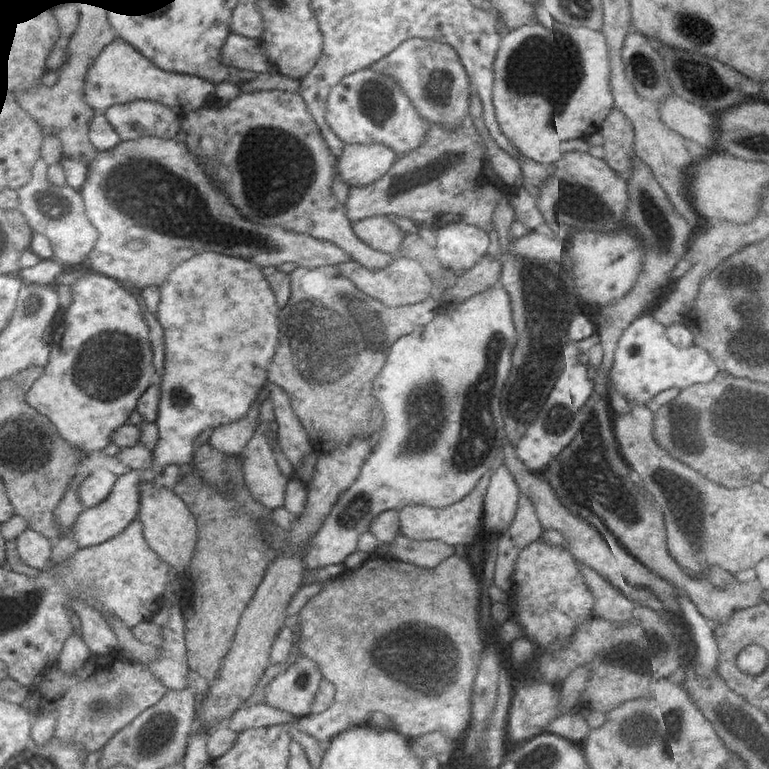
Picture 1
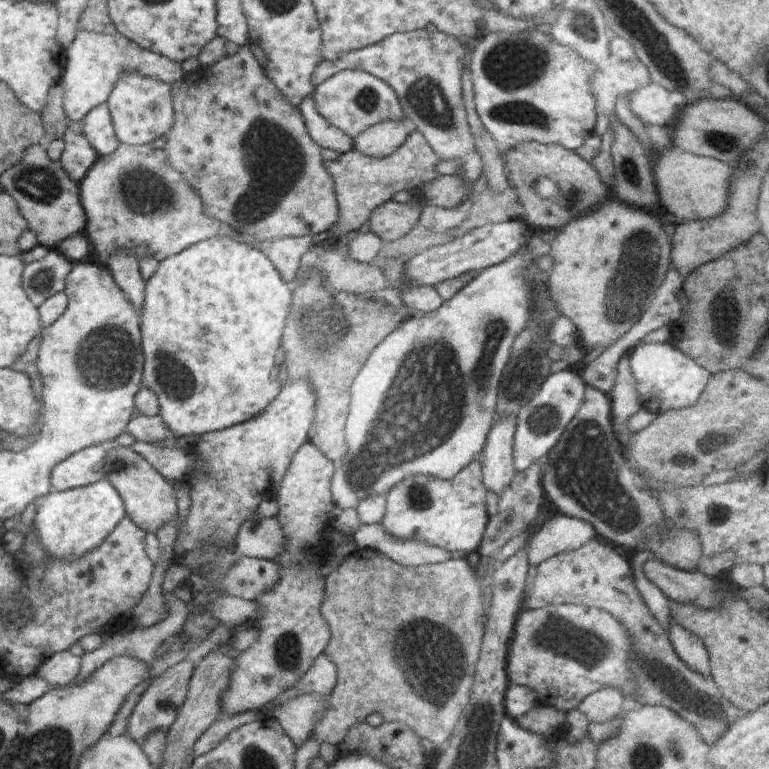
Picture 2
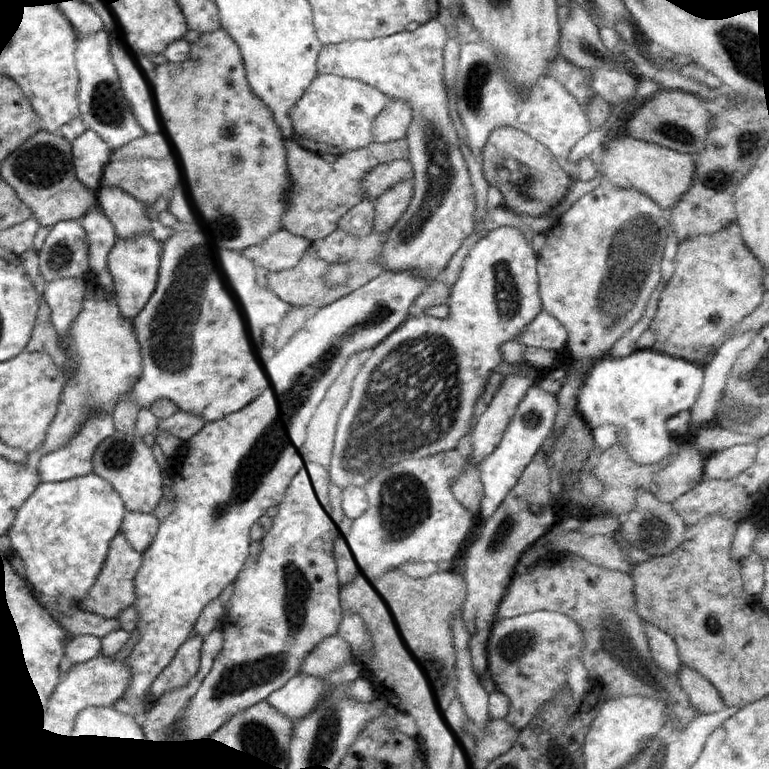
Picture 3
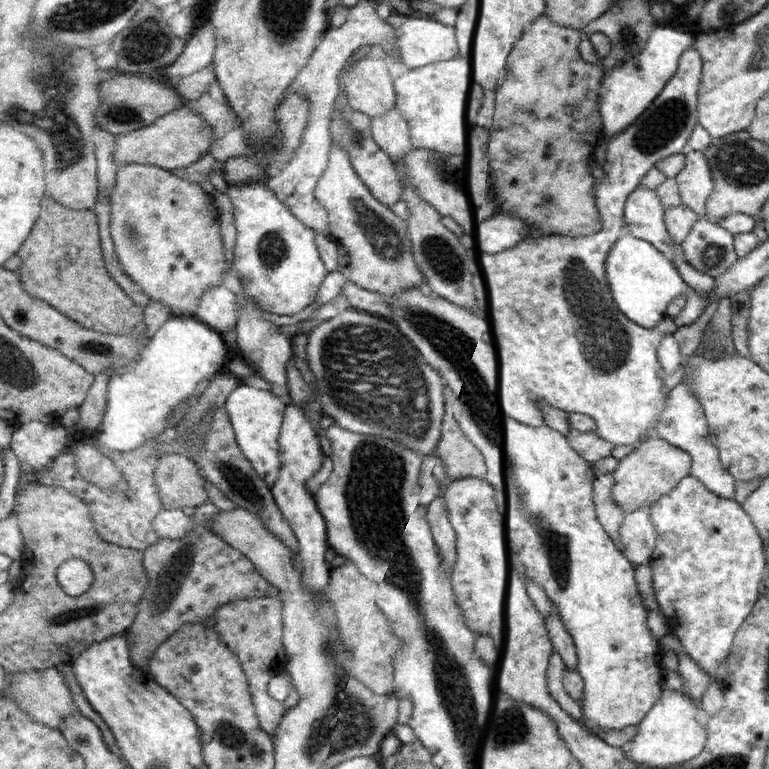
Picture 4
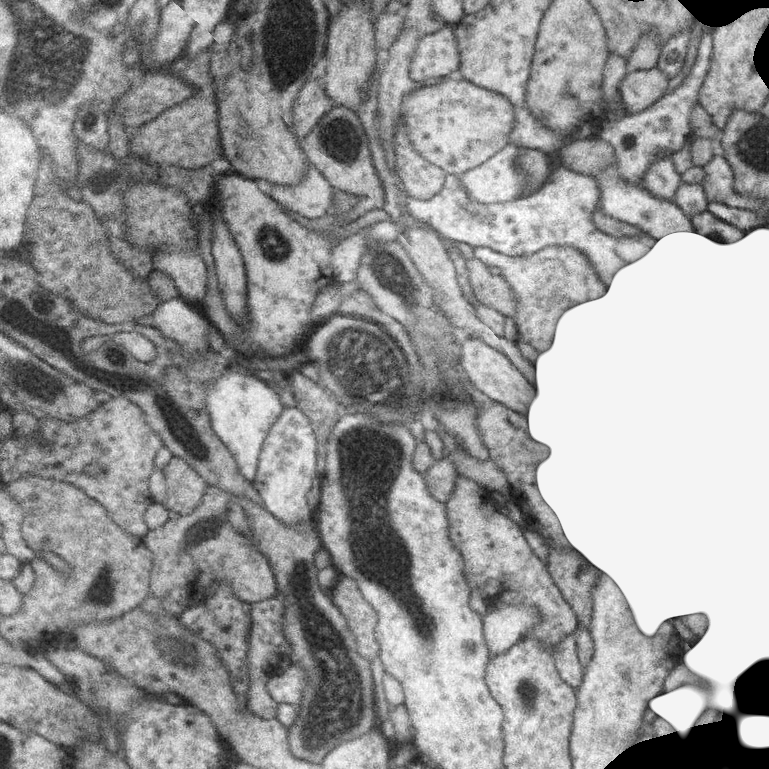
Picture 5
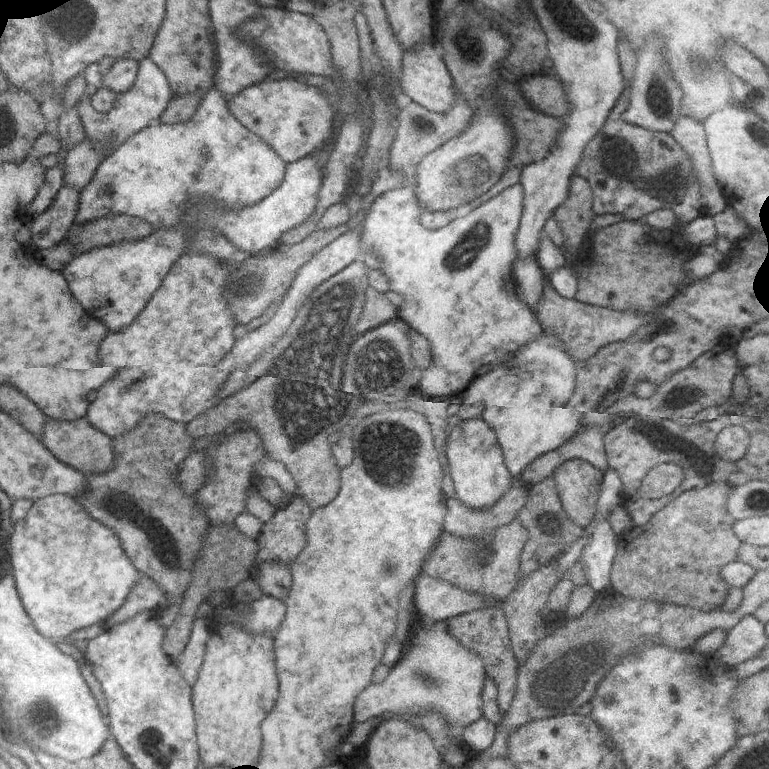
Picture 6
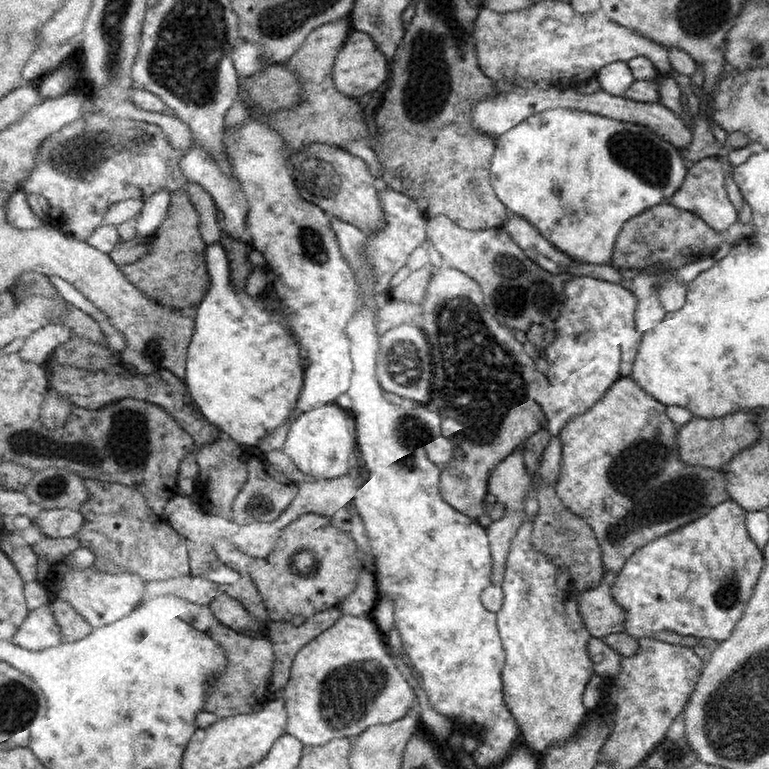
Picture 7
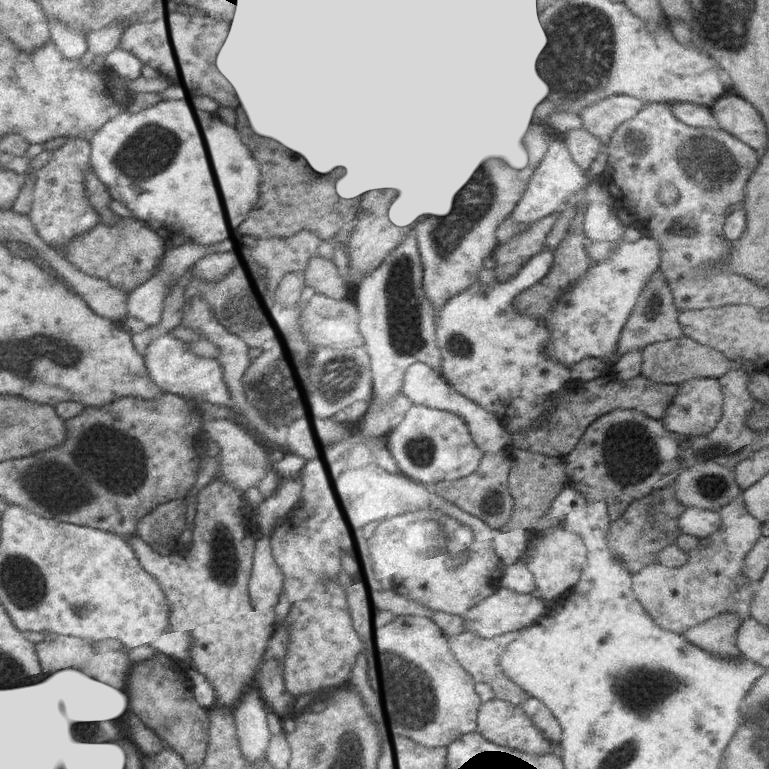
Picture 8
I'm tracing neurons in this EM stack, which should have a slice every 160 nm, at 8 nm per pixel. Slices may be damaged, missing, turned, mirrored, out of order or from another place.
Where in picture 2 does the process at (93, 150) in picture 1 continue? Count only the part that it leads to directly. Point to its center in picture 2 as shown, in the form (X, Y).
(95, 20)

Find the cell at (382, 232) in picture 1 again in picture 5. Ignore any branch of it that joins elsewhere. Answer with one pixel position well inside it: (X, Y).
(338, 150)

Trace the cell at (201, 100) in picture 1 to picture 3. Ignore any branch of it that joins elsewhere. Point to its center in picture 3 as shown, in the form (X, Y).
(89, 23)

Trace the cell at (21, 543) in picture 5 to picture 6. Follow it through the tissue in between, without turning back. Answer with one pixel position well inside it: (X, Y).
(756, 499)

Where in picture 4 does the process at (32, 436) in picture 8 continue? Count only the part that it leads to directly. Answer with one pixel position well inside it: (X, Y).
(649, 471)

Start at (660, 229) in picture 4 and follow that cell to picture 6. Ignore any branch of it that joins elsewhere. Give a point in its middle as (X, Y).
(145, 103)

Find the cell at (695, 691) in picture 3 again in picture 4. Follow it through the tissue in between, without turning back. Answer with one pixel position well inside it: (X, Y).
(45, 695)

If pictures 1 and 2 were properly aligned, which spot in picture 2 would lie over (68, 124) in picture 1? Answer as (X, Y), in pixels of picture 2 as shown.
(67, 116)

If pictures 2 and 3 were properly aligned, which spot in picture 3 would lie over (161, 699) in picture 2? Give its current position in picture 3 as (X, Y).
(167, 696)

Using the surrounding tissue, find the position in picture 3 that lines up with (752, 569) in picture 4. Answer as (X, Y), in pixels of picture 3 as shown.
(12, 559)

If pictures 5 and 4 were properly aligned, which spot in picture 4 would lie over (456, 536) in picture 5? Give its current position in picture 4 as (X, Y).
(471, 552)

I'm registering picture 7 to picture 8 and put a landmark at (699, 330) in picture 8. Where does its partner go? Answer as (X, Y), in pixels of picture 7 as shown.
(67, 321)

